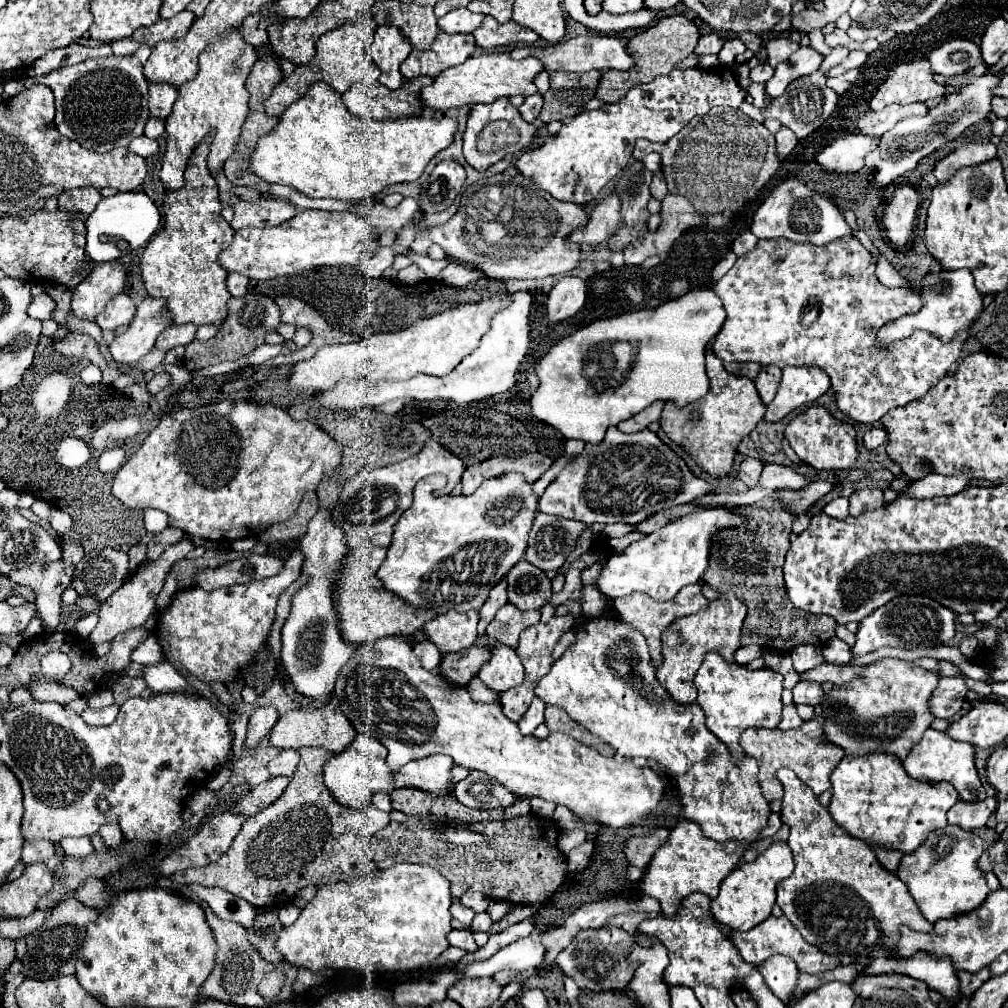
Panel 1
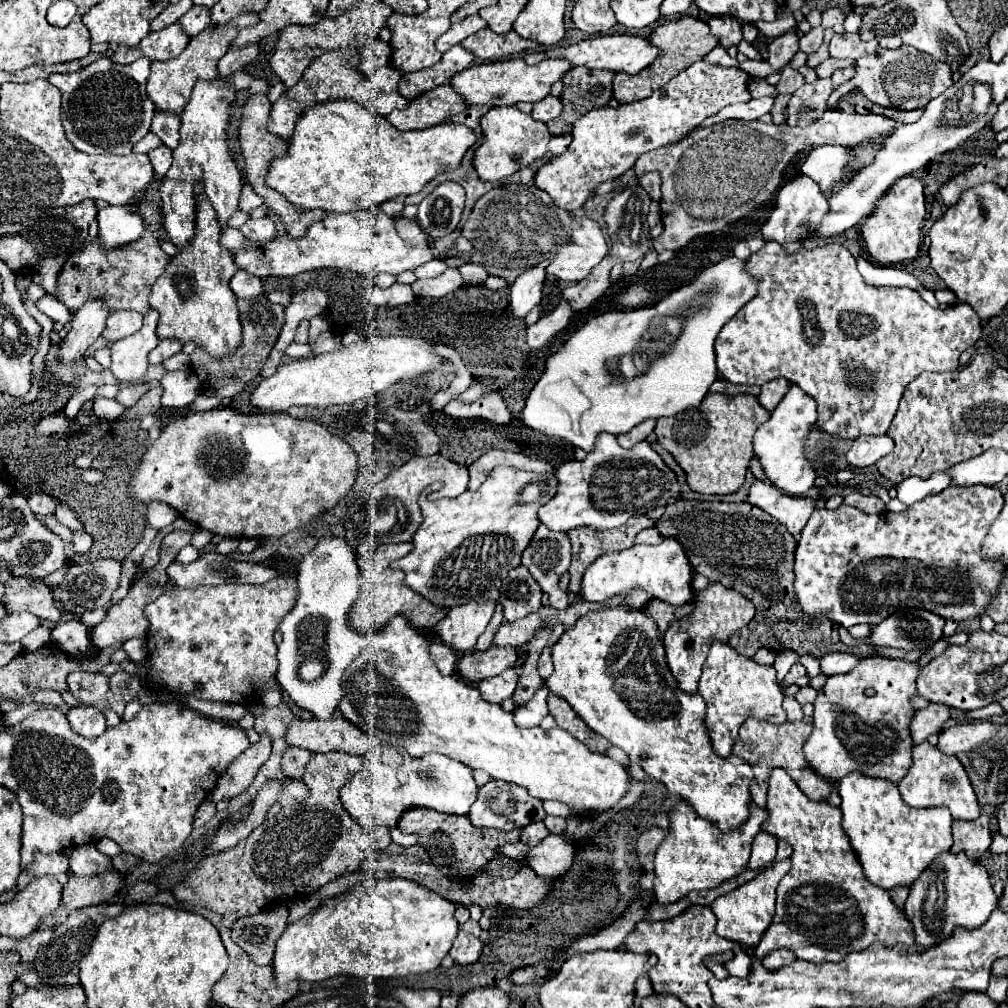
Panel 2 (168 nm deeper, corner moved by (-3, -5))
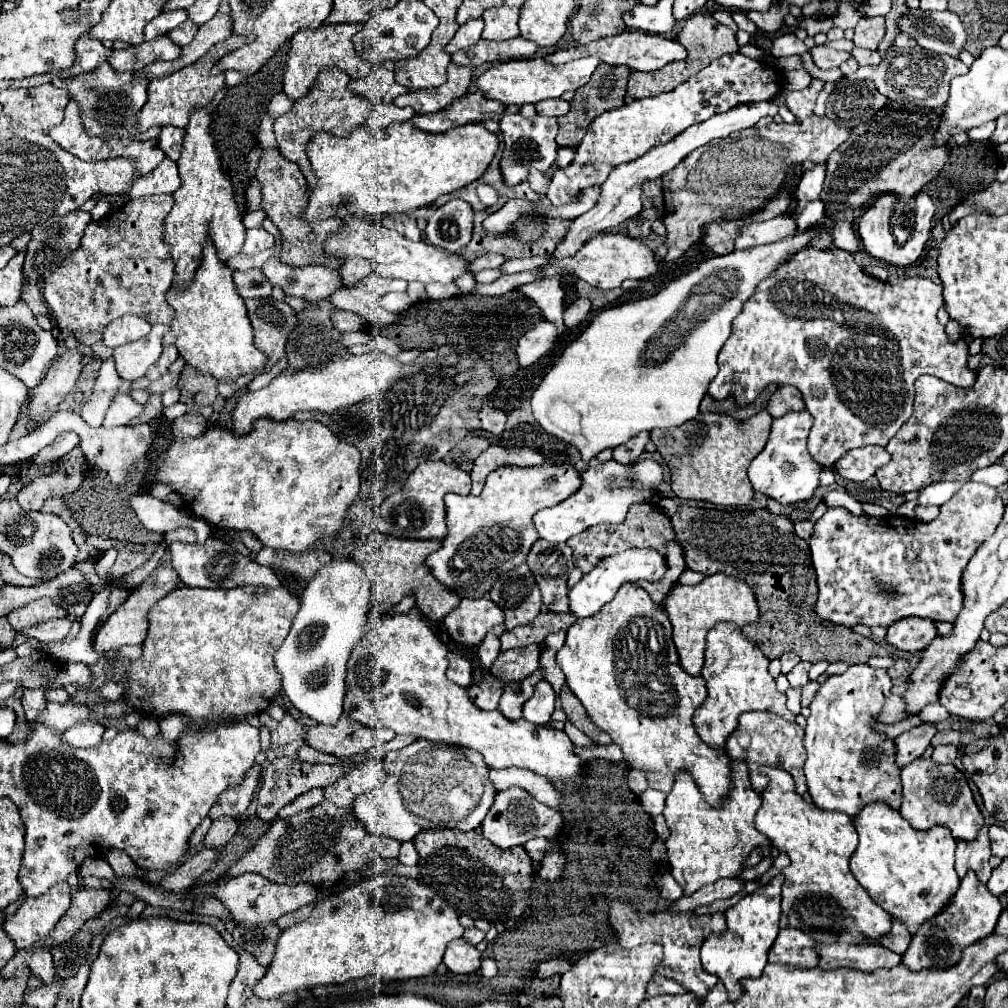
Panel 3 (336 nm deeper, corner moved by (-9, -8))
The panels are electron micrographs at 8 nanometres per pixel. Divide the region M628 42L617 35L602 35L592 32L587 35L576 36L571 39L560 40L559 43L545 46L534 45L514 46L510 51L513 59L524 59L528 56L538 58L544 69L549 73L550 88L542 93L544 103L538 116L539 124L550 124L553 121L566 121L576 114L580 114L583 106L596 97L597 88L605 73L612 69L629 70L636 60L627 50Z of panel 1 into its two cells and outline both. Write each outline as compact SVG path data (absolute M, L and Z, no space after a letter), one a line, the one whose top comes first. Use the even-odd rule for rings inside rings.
M592 32L571 39L565 38L560 40L559 43L545 46L545 48L535 47L534 45L514 46L510 55L513 59L524 59L528 56L538 58L547 71L582 73L596 70L599 73L605 73L612 69L629 70L635 65L636 60L627 50L627 44L627 41L625 42L617 35L602 35L602 33Z
M596 70L574 73L548 71L550 88L542 93L544 103L538 116L539 124L566 121L580 114L583 106L596 97L602 73Z

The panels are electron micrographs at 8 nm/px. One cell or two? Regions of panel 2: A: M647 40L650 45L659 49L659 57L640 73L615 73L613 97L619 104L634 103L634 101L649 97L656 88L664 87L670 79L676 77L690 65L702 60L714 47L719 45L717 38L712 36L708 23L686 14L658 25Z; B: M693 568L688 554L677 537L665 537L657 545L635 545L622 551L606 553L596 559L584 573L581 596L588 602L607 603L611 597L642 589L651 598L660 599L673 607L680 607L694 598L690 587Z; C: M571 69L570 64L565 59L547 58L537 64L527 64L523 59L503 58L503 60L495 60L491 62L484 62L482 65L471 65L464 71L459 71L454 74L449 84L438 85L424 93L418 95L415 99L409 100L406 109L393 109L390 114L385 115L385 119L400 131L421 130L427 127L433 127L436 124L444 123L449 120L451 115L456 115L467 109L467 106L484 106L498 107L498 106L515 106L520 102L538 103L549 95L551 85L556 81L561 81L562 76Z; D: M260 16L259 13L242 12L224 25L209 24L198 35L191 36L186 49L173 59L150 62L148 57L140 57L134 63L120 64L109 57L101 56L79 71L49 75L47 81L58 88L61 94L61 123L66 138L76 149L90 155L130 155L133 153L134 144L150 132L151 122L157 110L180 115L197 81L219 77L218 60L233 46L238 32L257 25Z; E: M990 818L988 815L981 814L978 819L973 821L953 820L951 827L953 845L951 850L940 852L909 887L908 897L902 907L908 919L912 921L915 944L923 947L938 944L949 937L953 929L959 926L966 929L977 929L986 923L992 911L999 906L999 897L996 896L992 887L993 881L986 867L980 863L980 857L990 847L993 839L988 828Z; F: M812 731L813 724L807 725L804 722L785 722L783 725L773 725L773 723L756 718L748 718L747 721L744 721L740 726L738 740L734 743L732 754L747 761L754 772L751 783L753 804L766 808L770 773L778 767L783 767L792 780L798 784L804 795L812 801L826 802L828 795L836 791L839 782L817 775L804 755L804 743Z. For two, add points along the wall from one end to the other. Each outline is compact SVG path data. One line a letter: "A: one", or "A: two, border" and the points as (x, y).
A: one
B: one
C: two, border (449, 84), (462, 97), (466, 106)
D: two, border (151, 62), (145, 90), (147, 96), (157, 109)
E: two, border (951, 850), (954, 852), (963, 850), (971, 857), (979, 860)
F: one

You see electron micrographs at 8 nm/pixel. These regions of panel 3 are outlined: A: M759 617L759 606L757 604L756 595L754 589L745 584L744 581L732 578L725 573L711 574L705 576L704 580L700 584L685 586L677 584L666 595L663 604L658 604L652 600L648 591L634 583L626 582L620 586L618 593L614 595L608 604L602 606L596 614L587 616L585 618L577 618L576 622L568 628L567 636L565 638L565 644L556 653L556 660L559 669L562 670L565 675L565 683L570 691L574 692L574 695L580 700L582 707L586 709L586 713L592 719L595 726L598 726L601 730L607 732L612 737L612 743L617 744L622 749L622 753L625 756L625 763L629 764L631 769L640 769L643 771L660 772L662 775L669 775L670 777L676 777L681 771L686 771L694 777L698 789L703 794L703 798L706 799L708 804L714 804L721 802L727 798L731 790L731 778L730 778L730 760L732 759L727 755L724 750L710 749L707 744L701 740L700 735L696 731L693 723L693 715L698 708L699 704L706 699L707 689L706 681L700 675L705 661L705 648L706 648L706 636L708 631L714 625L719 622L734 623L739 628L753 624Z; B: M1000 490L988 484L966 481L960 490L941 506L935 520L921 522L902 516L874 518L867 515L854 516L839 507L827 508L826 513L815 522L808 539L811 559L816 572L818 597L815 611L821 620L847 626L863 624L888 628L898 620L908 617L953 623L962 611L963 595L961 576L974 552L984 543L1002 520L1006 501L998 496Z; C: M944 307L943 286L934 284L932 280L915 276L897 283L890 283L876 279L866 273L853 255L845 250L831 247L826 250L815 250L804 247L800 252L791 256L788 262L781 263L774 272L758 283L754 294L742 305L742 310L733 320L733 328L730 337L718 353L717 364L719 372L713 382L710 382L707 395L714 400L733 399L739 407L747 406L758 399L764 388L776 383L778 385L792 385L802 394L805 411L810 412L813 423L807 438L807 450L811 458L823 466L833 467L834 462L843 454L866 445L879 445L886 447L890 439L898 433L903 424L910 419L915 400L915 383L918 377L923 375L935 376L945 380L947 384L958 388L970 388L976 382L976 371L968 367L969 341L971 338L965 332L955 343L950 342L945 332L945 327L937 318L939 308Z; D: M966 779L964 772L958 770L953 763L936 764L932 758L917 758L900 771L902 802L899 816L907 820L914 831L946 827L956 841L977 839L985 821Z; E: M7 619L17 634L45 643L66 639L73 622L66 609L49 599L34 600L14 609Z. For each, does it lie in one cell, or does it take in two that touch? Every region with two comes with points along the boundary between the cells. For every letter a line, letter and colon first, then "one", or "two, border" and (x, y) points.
A: two, border (663, 604), (662, 607), (672, 626), (672, 641), (680, 665), (688, 673), (699, 675)
B: one
C: one
D: one
E: two, border (67, 616), (34, 624), (22, 633)

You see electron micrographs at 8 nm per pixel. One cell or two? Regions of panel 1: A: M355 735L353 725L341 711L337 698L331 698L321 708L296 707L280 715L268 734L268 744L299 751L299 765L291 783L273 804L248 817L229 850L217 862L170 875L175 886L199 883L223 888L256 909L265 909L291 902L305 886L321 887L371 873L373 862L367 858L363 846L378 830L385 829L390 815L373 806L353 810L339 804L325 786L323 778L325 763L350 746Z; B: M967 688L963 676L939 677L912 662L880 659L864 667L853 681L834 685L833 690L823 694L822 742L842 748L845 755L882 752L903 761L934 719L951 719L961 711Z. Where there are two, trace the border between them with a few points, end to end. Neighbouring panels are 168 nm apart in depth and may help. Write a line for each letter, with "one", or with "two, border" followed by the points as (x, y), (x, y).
A: two, border (297, 749), (304, 746), (319, 746), (334, 753)
B: two, border (940, 677), (927, 702), (928, 709), (934, 718)

